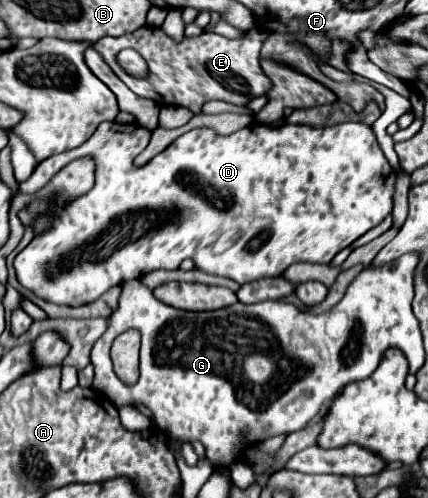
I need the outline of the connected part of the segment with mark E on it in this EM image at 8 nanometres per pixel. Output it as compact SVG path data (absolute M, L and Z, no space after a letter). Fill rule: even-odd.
M142 26L136 32L118 36L118 38L100 38L94 50L106 60L106 64L114 70L114 74L138 96L152 98L156 94L156 102L166 106L184 106L194 114L200 112L204 102L222 100L236 106L246 106L252 98L266 94L272 86L268 76L260 68L260 48L268 38L266 32L252 28L244 32L240 38L224 38L218 34L200 34L192 38L184 38L180 42L172 40L162 28ZM132 48L136 50L148 64L148 76L136 78L124 72L118 64L116 56L120 50Z

